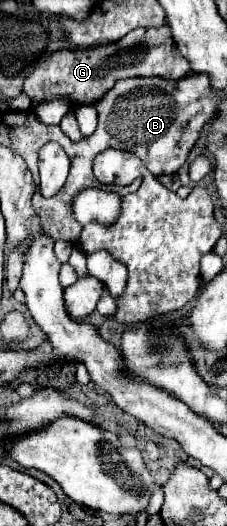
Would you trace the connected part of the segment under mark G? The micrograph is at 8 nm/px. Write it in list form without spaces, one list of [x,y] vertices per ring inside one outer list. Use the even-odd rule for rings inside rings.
[[[139,28],[133,30],[127,38],[129,42],[123,46],[123,38],[111,44],[99,44],[91,50],[57,50],[53,52],[41,66],[25,80],[23,92],[33,102],[45,102],[53,98],[69,98],[77,106],[93,104],[101,100],[107,90],[121,78],[135,78],[135,76],[159,76],[159,78],[185,78],[189,76],[191,68],[189,62],[177,52],[173,38],[169,36],[167,28]]]

